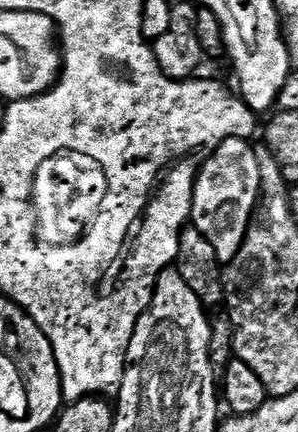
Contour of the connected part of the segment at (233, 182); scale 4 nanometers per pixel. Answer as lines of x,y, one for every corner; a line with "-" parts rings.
236,137
225,139
200,167
195,179
190,224
201,231
205,239
209,239
220,263
233,260
237,251
241,251
241,243
251,226
255,207
259,204
260,183
261,171
257,167
255,145
251,141

